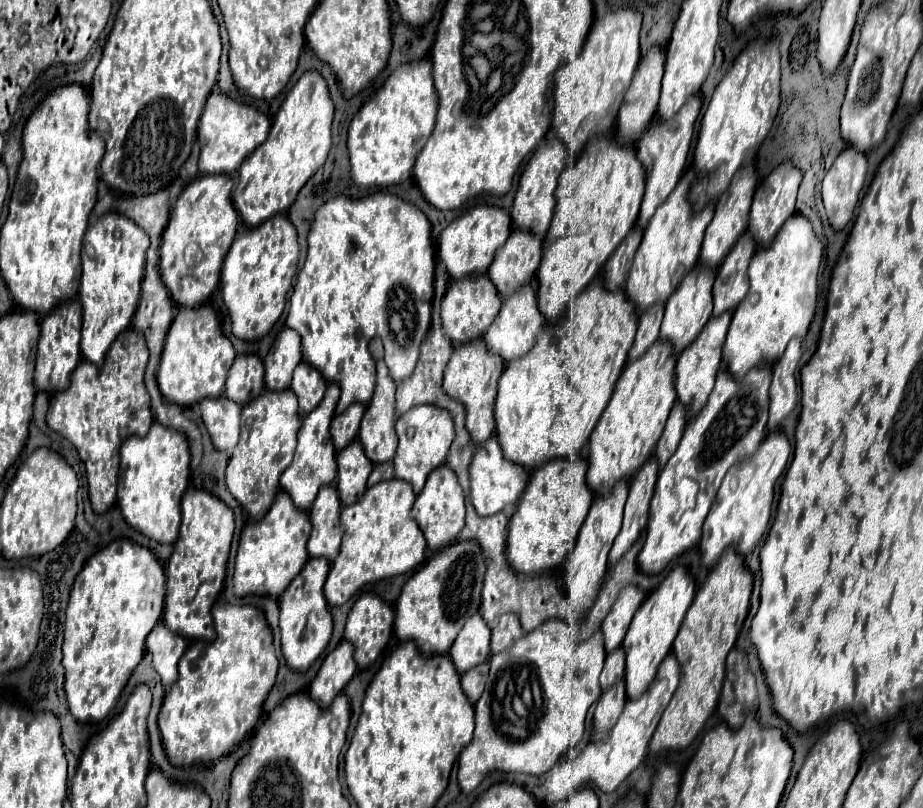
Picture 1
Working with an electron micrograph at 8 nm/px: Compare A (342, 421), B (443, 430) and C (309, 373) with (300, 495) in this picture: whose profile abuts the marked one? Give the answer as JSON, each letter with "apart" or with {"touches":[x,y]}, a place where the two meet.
{"A":{"touches":[330,434]},"B":"apart","C":{"touches":[319,401]}}

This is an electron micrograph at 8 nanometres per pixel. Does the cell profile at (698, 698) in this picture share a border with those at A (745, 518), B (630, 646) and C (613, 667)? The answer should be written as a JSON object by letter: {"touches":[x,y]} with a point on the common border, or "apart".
{"A":{"touches":[726,549]},"B":{"touches":[683,619]},"C":"apart"}

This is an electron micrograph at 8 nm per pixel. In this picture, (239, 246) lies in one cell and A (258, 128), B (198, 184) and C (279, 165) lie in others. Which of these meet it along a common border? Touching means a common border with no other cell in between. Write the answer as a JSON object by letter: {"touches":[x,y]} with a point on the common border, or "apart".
{"A":"apart","B":{"touches":[226,254]},"C":{"touches":[264,220]}}

